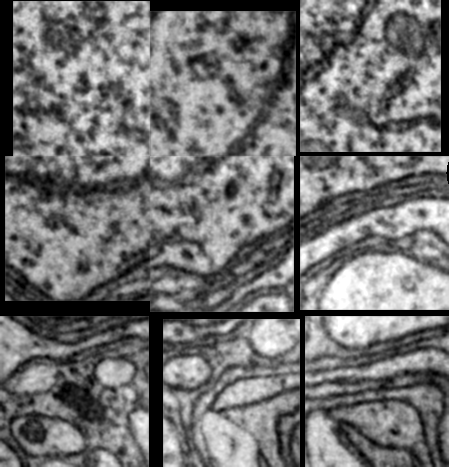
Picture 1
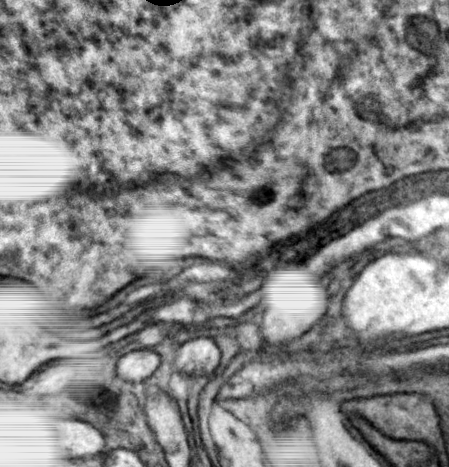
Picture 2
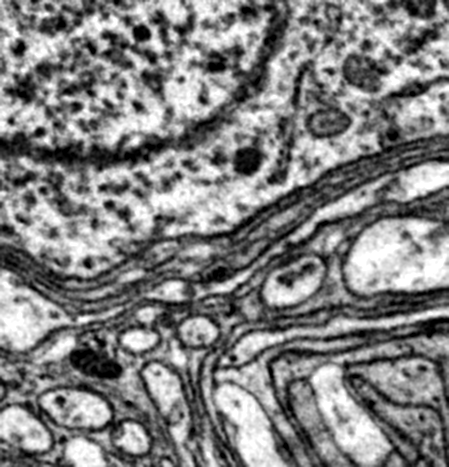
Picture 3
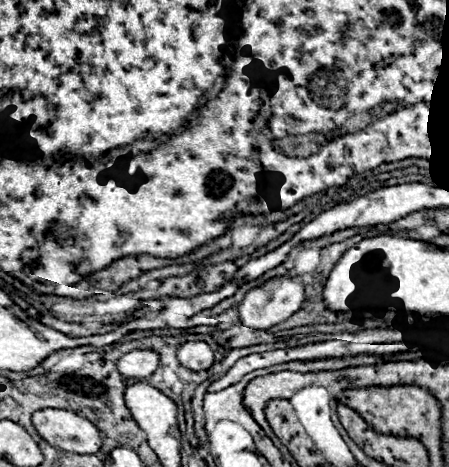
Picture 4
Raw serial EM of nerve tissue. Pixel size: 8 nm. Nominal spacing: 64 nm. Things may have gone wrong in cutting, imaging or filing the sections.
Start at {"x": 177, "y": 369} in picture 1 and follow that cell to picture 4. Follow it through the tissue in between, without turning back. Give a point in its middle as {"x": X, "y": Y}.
{"x": 194, "y": 356}

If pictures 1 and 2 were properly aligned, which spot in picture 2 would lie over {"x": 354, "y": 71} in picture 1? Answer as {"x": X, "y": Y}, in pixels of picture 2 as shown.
{"x": 377, "y": 76}

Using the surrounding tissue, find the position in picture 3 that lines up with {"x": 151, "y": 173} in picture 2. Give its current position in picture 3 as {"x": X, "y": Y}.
{"x": 153, "y": 147}

